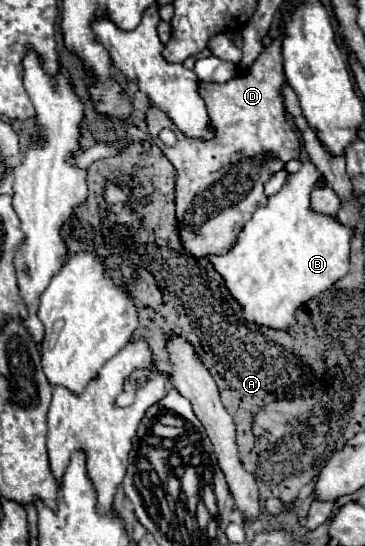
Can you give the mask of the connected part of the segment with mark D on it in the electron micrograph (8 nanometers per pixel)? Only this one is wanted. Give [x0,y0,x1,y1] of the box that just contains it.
[146,23,300,259]

